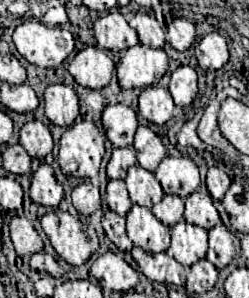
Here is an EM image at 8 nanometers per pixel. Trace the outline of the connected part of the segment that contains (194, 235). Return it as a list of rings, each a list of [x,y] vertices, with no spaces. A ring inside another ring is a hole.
[[[180,221],[172,227],[172,243],[168,247],[168,255],[174,257],[184,267],[190,267],[192,263],[206,257],[208,251],[208,231],[192,225],[188,221]]]

